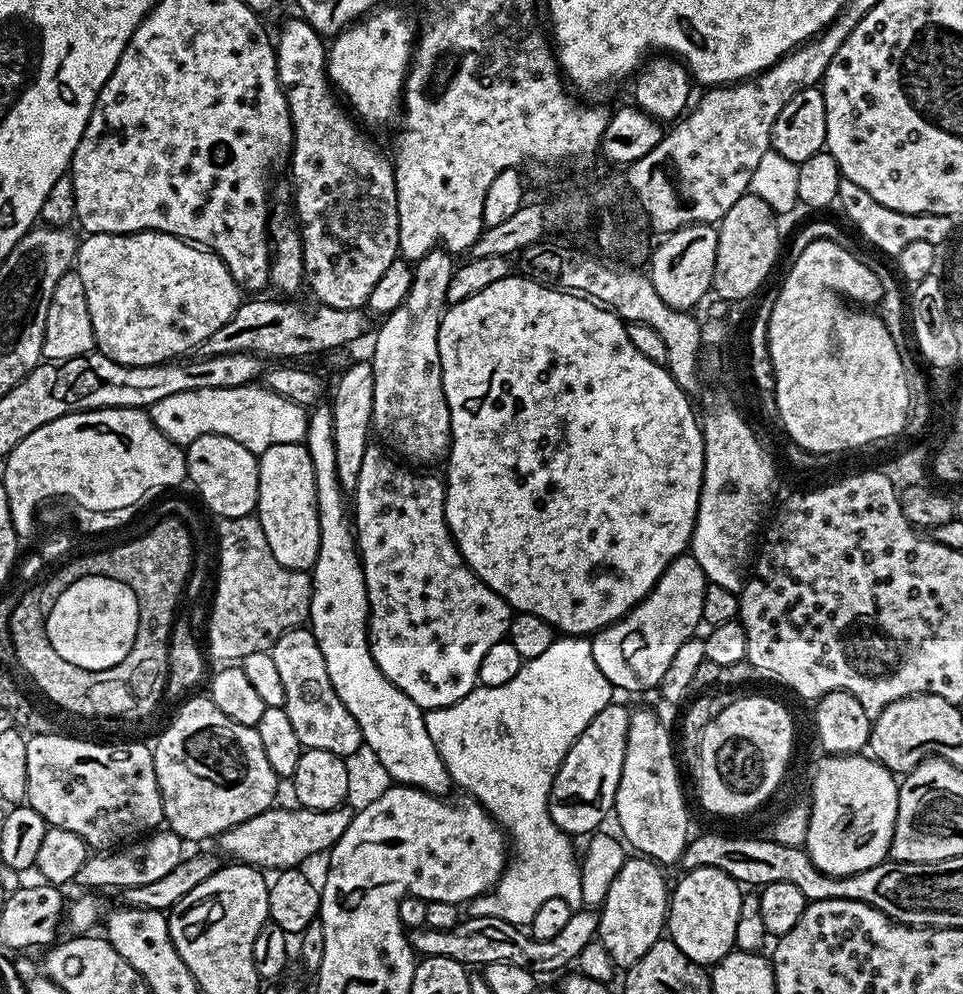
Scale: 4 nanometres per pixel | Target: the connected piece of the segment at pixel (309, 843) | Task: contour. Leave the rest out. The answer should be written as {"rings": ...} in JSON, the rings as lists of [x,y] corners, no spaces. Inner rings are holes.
{"rings":[[[343,803],[330,811],[314,811],[312,809],[293,808],[284,810],[274,806],[244,823],[232,827],[217,837],[223,855],[230,855],[241,863],[251,864],[264,870],[283,870],[297,867],[306,858],[321,852],[329,851],[338,838],[345,833],[355,816],[355,810]],[[226,853],[226,854],[225,854]]]}

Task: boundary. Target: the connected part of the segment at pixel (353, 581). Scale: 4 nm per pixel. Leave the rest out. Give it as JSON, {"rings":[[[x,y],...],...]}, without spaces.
{"rings":[[[331,407],[311,409],[306,447],[316,472],[316,509],[320,523],[320,545],[316,562],[310,569],[312,601],[307,623],[318,642],[318,650],[322,650],[326,674],[330,674],[330,686],[334,686],[334,694],[342,698],[342,706],[354,714],[354,722],[358,722],[362,730],[363,744],[374,750],[392,782],[421,788],[432,796],[447,797],[448,788],[451,789],[453,783],[434,742],[430,742],[430,734],[426,734],[425,709],[406,698],[406,694],[402,694],[402,690],[398,690],[398,686],[378,670],[378,662],[374,662],[372,657],[368,643],[368,587],[354,541],[350,512],[344,509],[346,493],[340,487],[336,473]]]}

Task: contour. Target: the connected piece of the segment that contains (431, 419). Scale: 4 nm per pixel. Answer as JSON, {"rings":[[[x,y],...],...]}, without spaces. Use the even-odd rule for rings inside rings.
{"rings":[[[437,246],[415,261],[412,276],[412,289],[404,303],[383,317],[384,325],[376,336],[376,349],[372,352],[370,363],[374,378],[374,406],[372,422],[375,431],[380,431],[383,443],[389,449],[397,448],[404,456],[412,460],[436,460],[449,451],[452,439],[450,410],[444,393],[444,379],[440,373],[440,355],[438,354],[438,330],[440,318],[446,308],[448,287],[454,271],[453,253]]]}

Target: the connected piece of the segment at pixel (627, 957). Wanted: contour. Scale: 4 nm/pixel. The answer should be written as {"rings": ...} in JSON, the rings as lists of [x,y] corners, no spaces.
{"rings":[[[640,854],[624,861],[617,876],[609,884],[602,907],[599,909],[600,927],[598,940],[608,951],[609,957],[620,970],[632,967],[656,940],[661,939],[666,928],[670,884],[664,881],[665,869],[654,860]]]}

